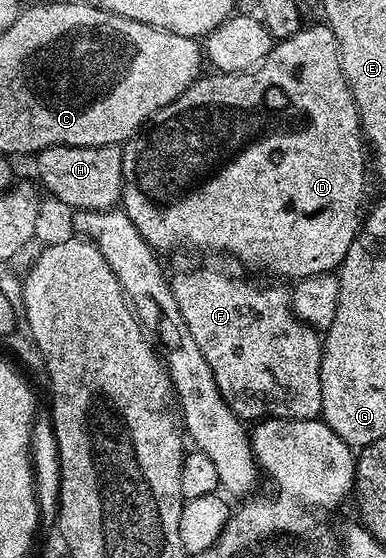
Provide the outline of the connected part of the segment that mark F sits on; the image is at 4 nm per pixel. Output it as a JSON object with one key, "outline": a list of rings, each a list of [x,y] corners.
{"outline":[[[204,262],[201,266],[192,266],[185,274],[172,274],[170,281],[172,283],[172,291],[174,292],[174,300],[178,300],[178,308],[182,308],[182,316],[186,320],[186,325],[190,327],[190,333],[194,336],[194,340],[198,343],[198,348],[202,351],[202,356],[206,356],[206,364],[210,364],[210,372],[214,372],[214,384],[218,384],[218,392],[222,392],[222,396],[226,400],[226,404],[233,412],[238,415],[241,420],[263,420],[265,418],[301,418],[302,420],[310,420],[311,418],[320,418],[322,415],[322,380],[320,379],[320,369],[322,368],[322,356],[324,355],[324,347],[322,338],[317,331],[311,326],[307,326],[302,320],[298,320],[298,316],[292,310],[292,295],[287,285],[276,284],[280,286],[259,286],[256,282],[251,282],[248,278],[243,278],[240,274],[228,274],[228,270],[220,262]]]}

